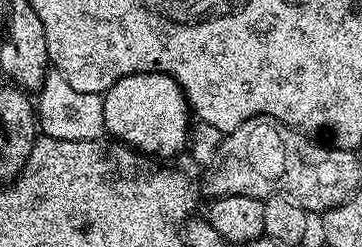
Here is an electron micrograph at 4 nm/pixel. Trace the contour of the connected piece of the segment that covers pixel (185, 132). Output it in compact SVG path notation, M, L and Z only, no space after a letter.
M135 74L118 80L104 95L104 129L115 141L157 160L172 160L190 142L190 107L181 86L165 74Z

